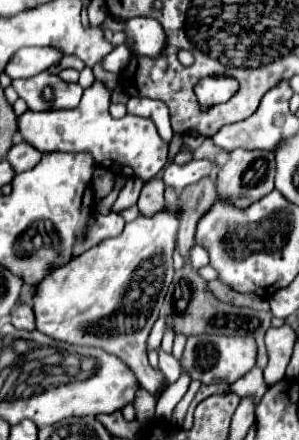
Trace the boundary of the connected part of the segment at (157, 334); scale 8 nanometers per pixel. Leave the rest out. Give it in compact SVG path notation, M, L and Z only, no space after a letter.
M160 316L152 326L152 332L150 332L150 338L148 338L148 350L154 350L154 348L160 346L162 334L164 334L164 316Z

